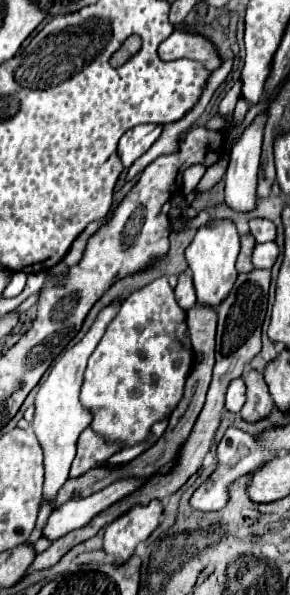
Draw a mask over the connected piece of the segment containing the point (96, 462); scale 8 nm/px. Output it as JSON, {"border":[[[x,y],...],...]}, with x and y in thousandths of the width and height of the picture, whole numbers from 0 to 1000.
{"border":[[[317,718],[290,721],[269,738],[269,761],[248,778],[241,802],[276,802],[303,788],[345,785],[345,778],[359,778],[379,765],[393,765],[407,758],[414,758],[414,751],[400,751],[400,745],[359,745],[359,738],[345,738],[345,731],[331,731],[317,724]]]}

